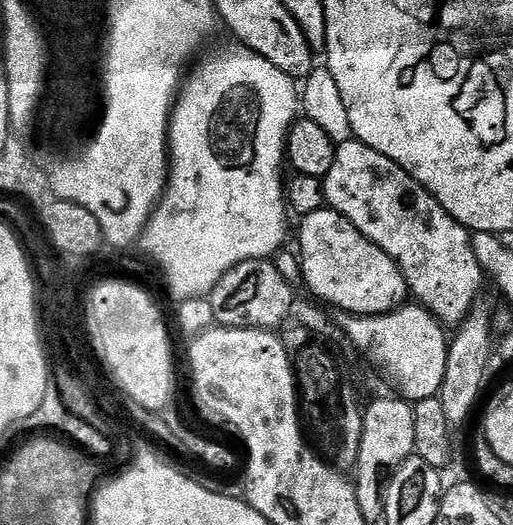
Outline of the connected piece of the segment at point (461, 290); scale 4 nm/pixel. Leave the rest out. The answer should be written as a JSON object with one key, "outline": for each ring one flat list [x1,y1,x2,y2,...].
{"outline":[[354,137,336,146,333,166,322,180,326,206,341,213,365,238,373,241,377,249,389,253,391,260,401,269,413,299,415,295,414,302,426,307,429,314,448,328,458,328,483,291,483,267,471,244,472,232,460,225,421,184,413,181,401,165,389,161,389,157,377,153,377,149,369,149,369,145]]}

